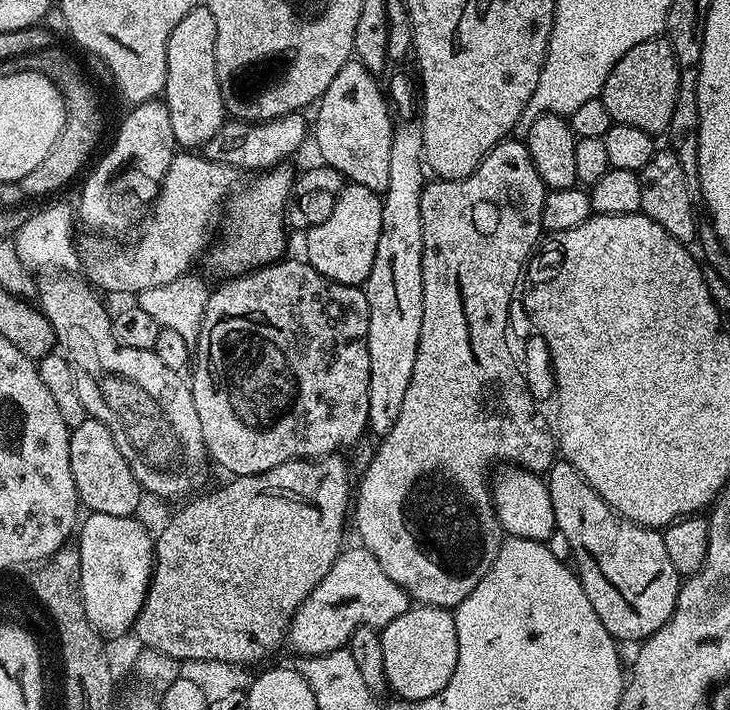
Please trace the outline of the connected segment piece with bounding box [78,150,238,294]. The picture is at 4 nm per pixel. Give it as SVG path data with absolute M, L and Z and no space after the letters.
M192 150L177 151L166 170L160 194L151 205L148 229L139 233L140 241L133 248L123 248L120 245L123 243L99 234L85 235L85 240L79 241L80 263L83 274L88 275L87 283L101 293L137 294L189 275L193 271L192 263L203 254L204 247L205 252L209 247L212 219L237 187L236 176L237 169L228 164L208 160Z

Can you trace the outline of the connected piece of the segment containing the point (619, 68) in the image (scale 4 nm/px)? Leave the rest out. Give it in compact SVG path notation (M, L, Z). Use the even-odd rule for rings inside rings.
M655 36L638 46L630 46L626 54L610 70L599 99L610 110L610 118L617 124L638 126L653 134L667 133L670 114L674 114L674 102L678 94L680 64L667 38Z

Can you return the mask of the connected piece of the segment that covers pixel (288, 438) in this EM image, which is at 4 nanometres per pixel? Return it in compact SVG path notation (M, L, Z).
M289 258L281 259L274 264L265 264L262 268L257 268L253 271L244 273L243 276L225 279L224 285L220 289L213 291L208 299L208 304L205 307L204 321L201 326L201 333L198 334L197 346L194 351L194 363L191 365L190 387L192 389L192 397L194 398L194 410L198 410L198 423L202 425L202 438L204 445L208 451L211 463L216 464L220 468L225 468L226 471L232 472L233 477L238 476L257 476L266 470L274 470L274 466L282 466L282 462L290 462L291 460L314 460L321 456L330 456L339 453L340 448L345 450L351 449L353 444L365 435L368 426L368 387L370 386L370 350L368 349L368 303L366 302L366 294L363 287L355 284L339 284L330 278L326 278L318 270L314 270L311 264L300 260L288 260Z

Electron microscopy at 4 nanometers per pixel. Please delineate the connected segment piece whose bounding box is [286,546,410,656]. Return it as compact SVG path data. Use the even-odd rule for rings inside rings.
M355 546L345 547L334 566L310 590L310 594L298 606L292 616L292 622L286 633L287 643L292 643L293 653L302 656L317 656L333 652L347 645L354 630L374 628L383 630L398 614L406 614L410 606L410 597L394 578L386 575L386 570L378 566L378 558L370 554L367 548Z

